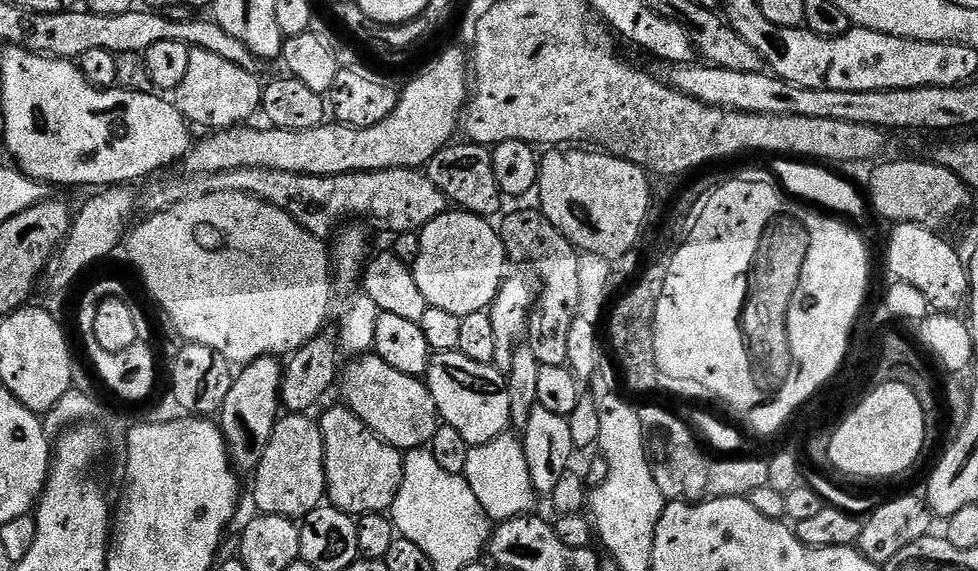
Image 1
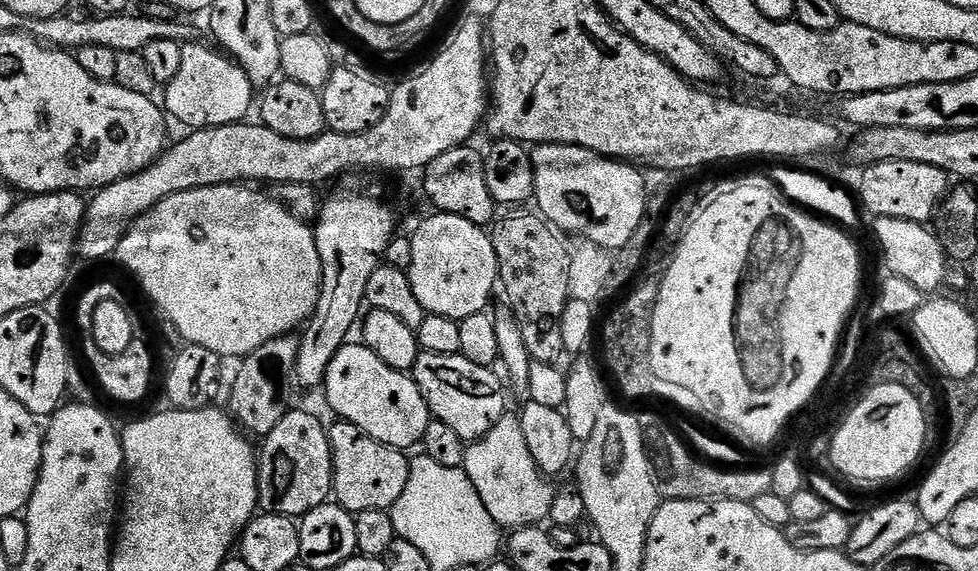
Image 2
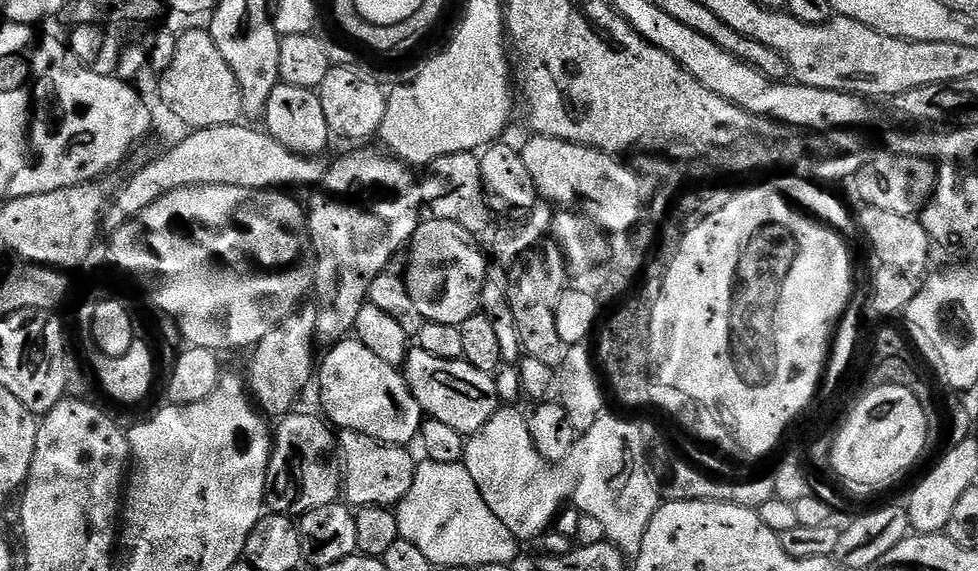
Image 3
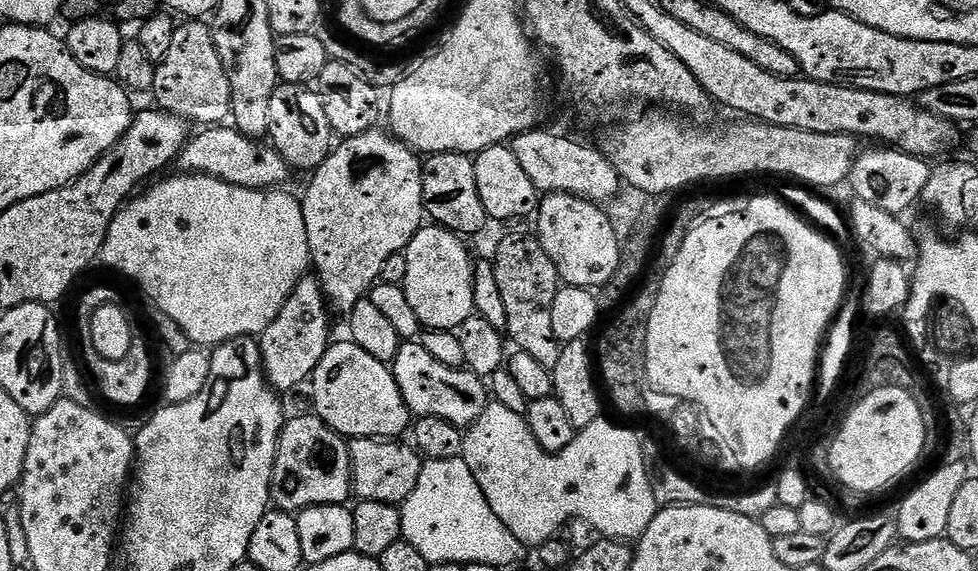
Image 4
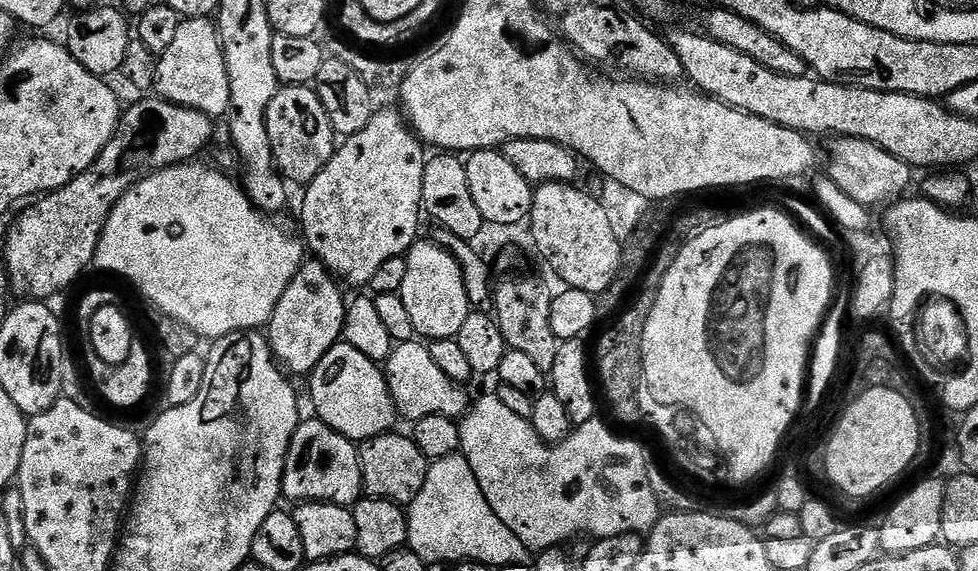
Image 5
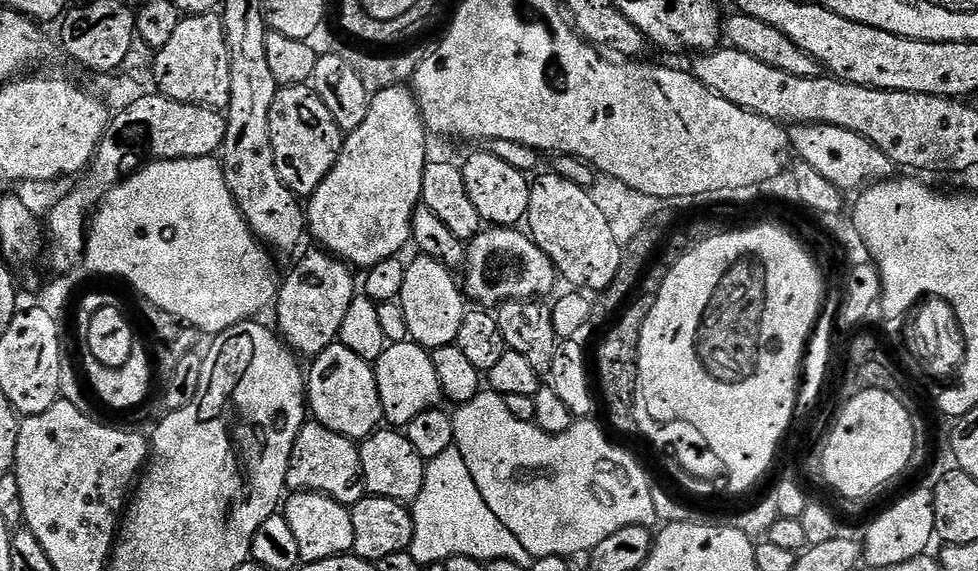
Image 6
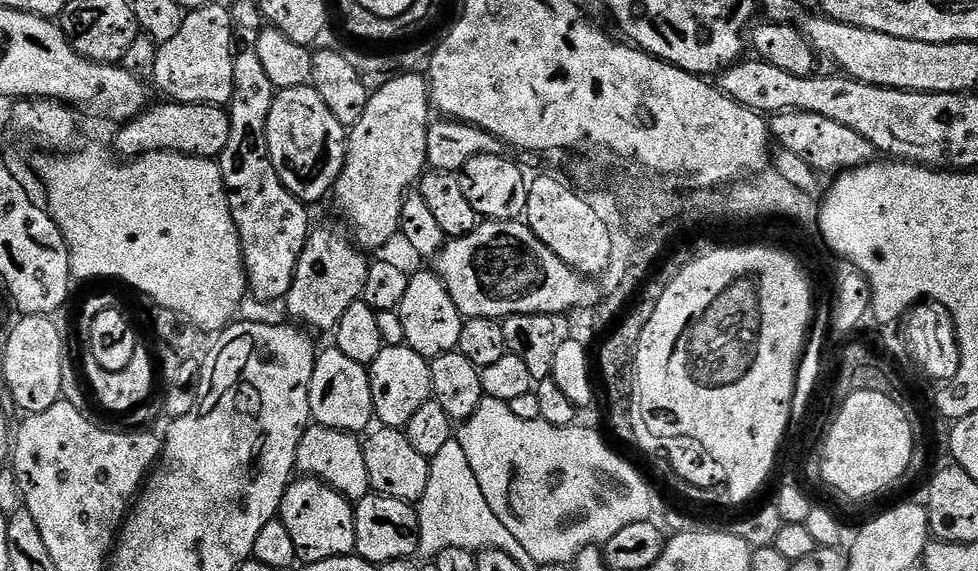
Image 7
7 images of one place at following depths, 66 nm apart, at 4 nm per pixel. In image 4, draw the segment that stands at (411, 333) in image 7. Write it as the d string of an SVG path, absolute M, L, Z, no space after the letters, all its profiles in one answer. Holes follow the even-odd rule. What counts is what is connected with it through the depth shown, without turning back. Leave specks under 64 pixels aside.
M425 226L416 231L414 238L403 251L406 258L406 278L402 287L406 299L410 301L410 306L414 309L414 314L418 314L418 322L425 329L453 331L460 328L462 322L466 322L466 318L470 318L476 311L474 304L474 257L472 258L468 253L468 248L464 244L467 243L456 233L449 232L447 228Z

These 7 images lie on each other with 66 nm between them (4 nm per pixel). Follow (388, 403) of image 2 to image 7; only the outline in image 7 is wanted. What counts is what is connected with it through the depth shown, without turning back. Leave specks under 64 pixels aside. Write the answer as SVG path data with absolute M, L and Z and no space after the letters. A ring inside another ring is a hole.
M332 346L329 352L321 351L316 358L316 369L310 382L310 410L315 423L325 428L357 430L373 423L372 391L368 381L368 368L359 360L351 360Z

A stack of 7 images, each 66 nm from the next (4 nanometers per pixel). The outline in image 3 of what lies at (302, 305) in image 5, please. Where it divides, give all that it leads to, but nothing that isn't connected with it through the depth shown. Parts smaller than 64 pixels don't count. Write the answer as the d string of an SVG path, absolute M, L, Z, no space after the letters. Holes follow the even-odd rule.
M308 302L281 324L274 326L274 330L270 330L270 334L266 334L266 338L262 338L251 349L252 361L246 371L246 387L256 407L265 417L283 418L289 415L297 407L296 399L303 394L304 387L311 380L313 383L314 369L318 364L317 330L316 306Z

